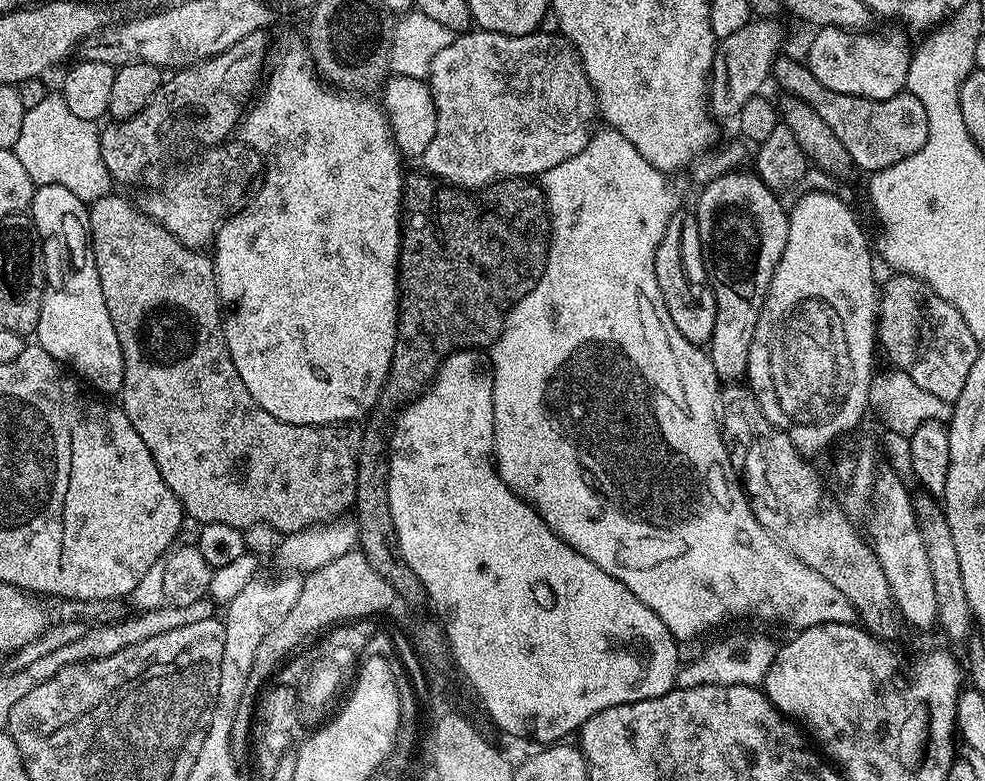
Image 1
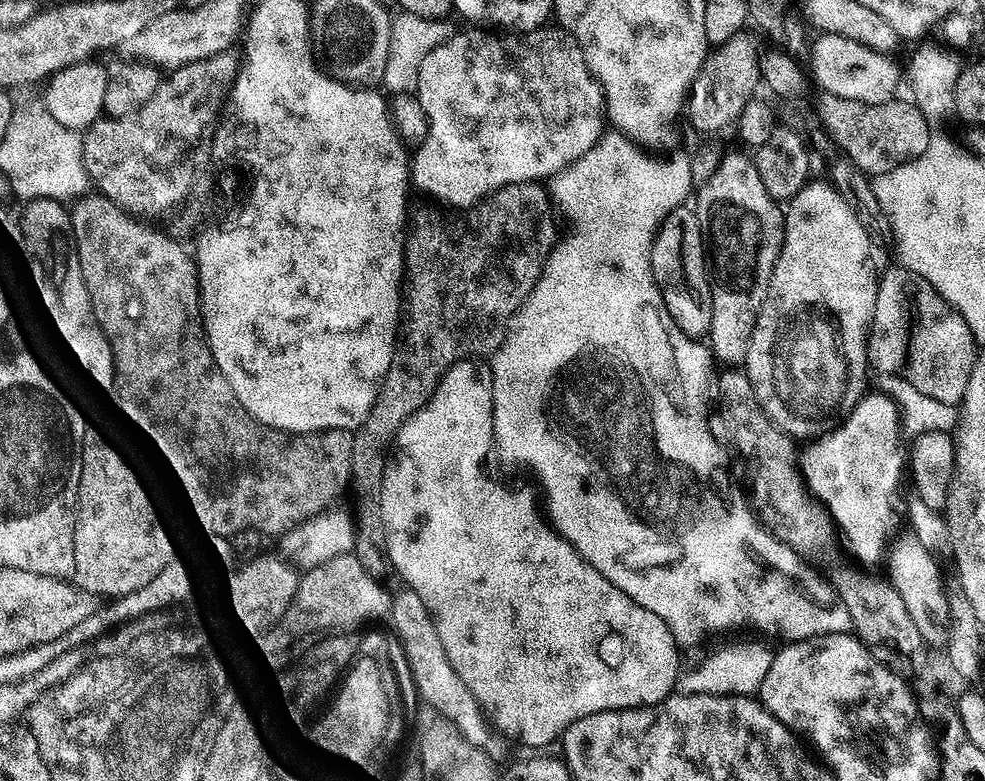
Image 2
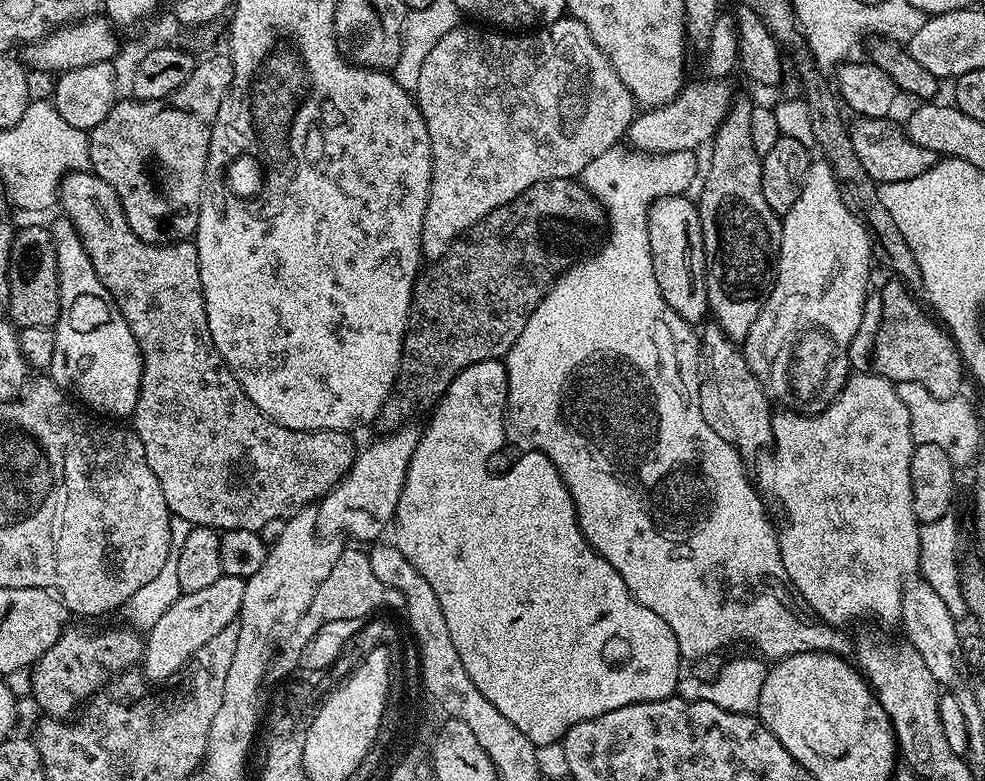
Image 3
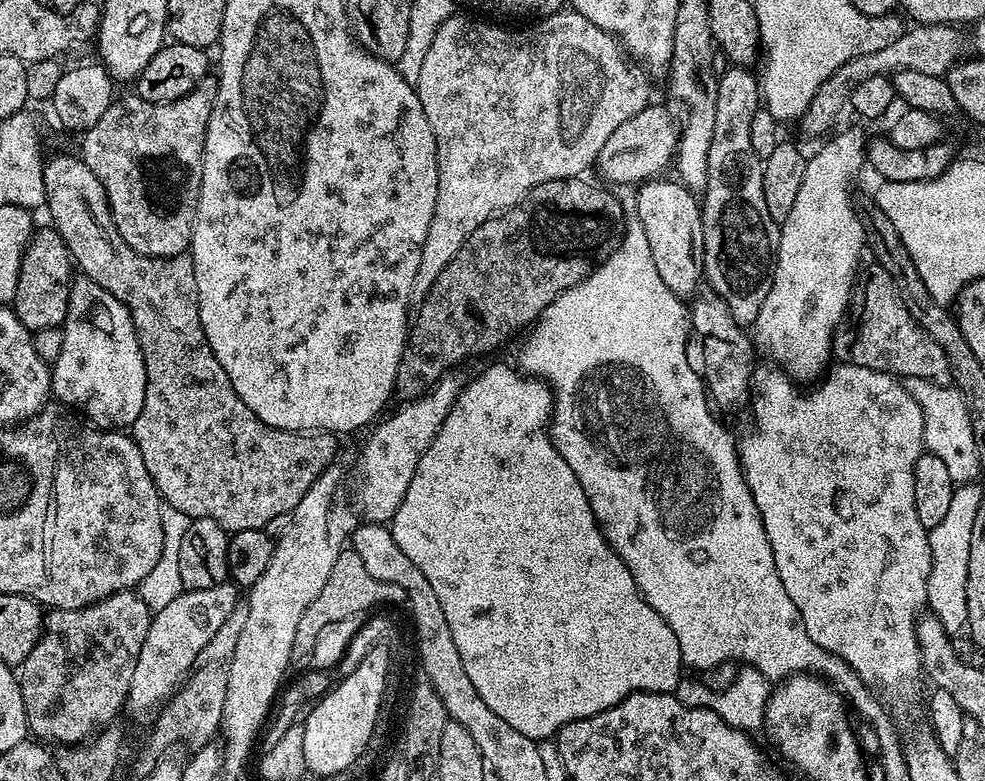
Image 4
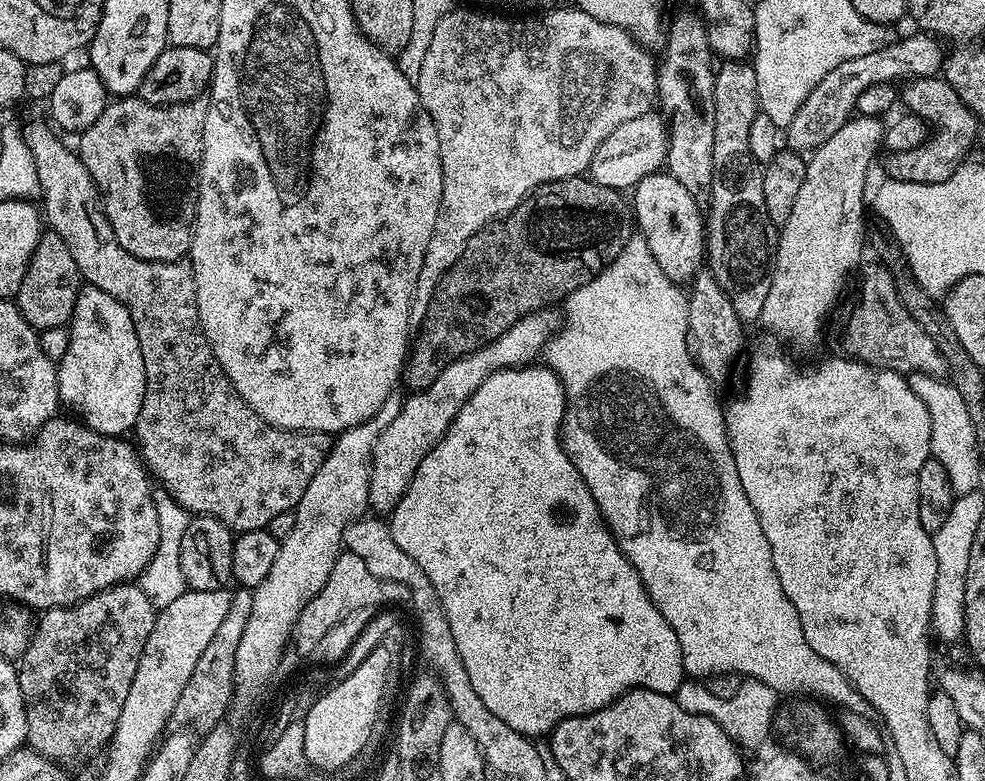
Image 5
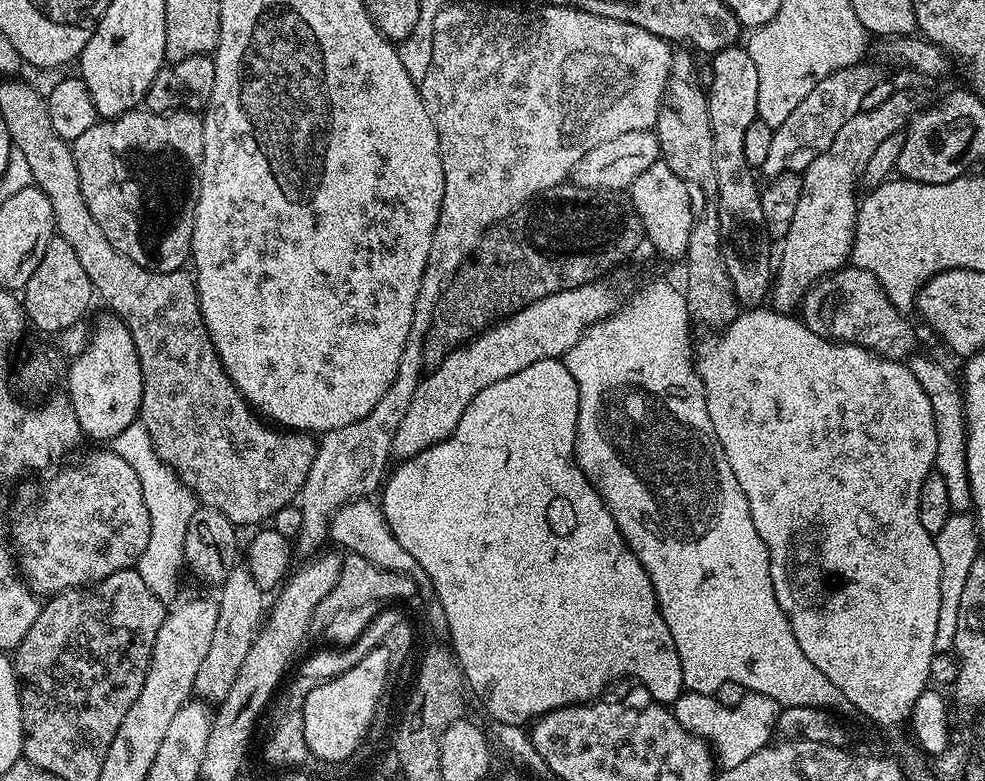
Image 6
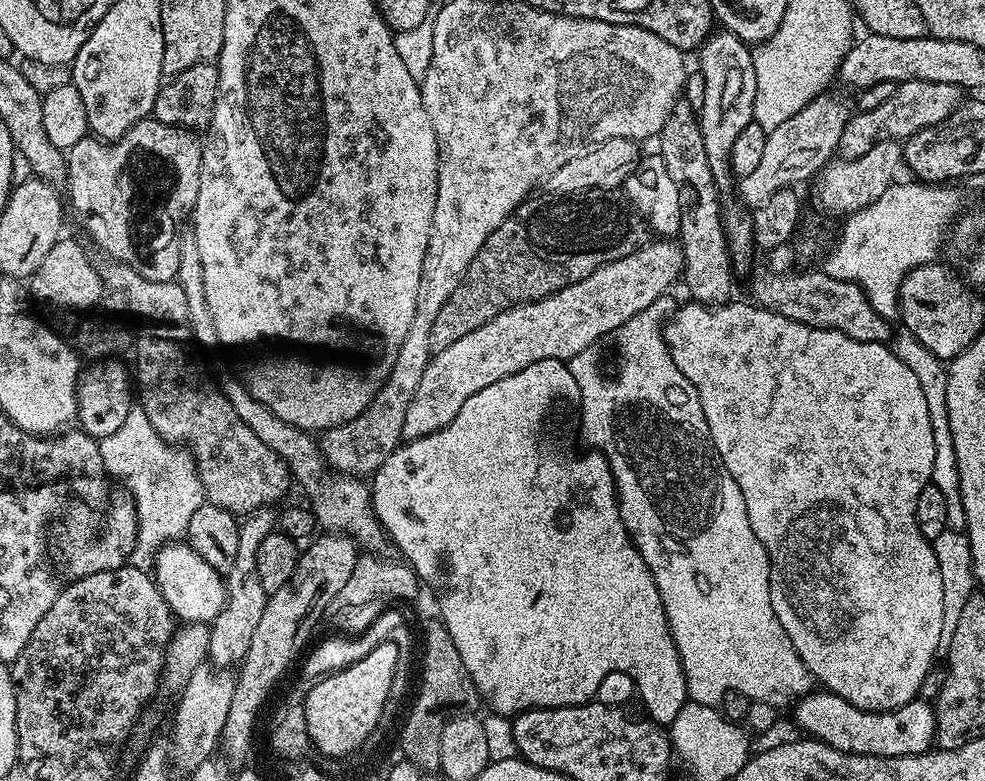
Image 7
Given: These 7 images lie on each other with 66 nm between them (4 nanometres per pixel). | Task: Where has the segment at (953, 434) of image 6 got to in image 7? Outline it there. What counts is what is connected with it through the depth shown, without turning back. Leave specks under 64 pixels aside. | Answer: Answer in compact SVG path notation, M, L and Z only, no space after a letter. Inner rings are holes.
M906 330L893 331L890 336L892 353L898 358L898 362L910 366L910 371L918 378L918 386L922 386L922 395L926 397L926 410L930 410L930 426L934 426L934 470L931 483L946 494L946 514L953 521L960 522L964 519L962 510L962 494L958 482L958 466L954 458L954 442L950 438L950 418L946 412L946 378L948 370L945 361L939 360L933 352L926 350L914 334Z

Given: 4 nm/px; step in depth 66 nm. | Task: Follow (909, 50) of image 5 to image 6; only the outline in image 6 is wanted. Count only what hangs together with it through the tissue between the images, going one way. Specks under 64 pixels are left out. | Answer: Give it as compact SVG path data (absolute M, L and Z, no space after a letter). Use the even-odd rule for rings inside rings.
M868 62L852 64L849 68L822 78L822 82L818 82L818 86L814 86L814 90L810 90L802 102L798 102L790 118L786 118L786 122L773 131L770 151L762 169L763 175L771 178L783 172L803 173L810 162L814 162L814 158L818 158L818 154L822 154L830 142L834 142L838 130L842 130L842 126L846 126L854 114L862 111L862 98L866 98L866 94L870 94L870 90L874 90L874 86L881 80L879 70L871 68Z

